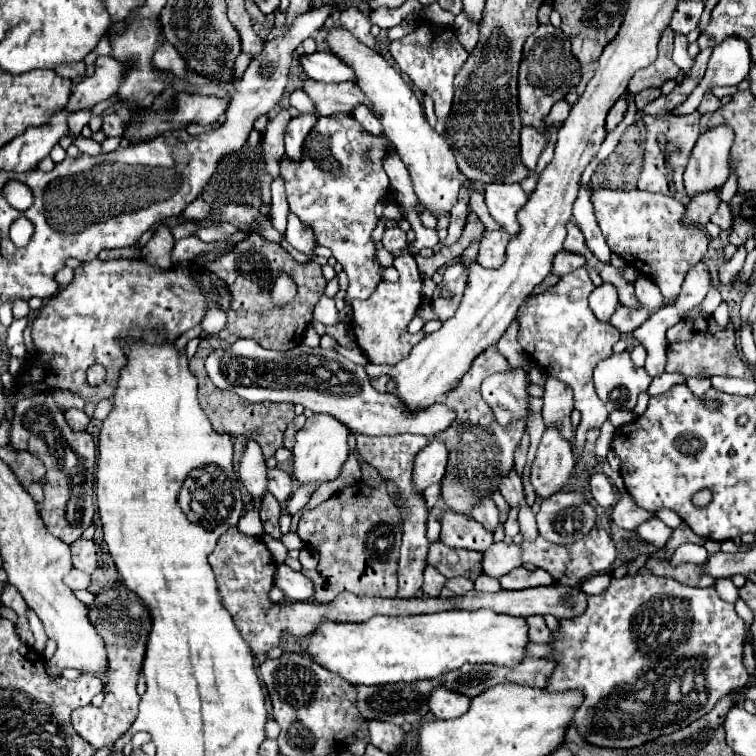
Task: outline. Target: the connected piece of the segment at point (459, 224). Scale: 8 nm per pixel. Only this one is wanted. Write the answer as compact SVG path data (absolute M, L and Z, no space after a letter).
M462 186L460 188L460 198L458 204L452 208L450 212L450 226L448 226L448 236L440 242L442 246L452 246L454 242L458 242L464 226L466 226L466 218L468 218L468 190Z

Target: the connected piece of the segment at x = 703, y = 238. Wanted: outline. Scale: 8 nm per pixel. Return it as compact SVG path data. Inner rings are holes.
M598 186L592 190L590 200L594 206L596 222L604 234L610 250L614 254L618 254L620 258L624 258L628 262L628 266L632 266L634 270L650 276L658 284L658 288L666 300L676 300L688 270L692 266L696 266L698 262L708 260L708 234L700 226L682 222L682 218L686 214L686 206L680 204L676 198L656 194L656 192L646 192L646 190L612 190L606 186Z

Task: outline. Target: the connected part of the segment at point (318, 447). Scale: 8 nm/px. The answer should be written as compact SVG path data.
M328 414L310 416L296 434L294 460L292 460L294 478L302 484L306 484L310 480L320 480L320 482L334 480L340 474L340 468L348 458L348 436L350 436L350 430L340 420L336 420Z

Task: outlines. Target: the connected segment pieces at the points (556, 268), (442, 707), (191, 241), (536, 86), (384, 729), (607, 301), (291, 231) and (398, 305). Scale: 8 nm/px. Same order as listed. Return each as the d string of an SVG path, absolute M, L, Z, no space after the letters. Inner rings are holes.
M560 250L554 258L554 266L552 266L552 274L558 274L558 276L564 276L576 268L584 266L584 258L582 256L576 256L572 252L566 252L566 250Z
M436 686L428 694L430 712L436 718L442 718L442 720L450 720L450 718L462 716L468 710L468 702L470 702L468 696L458 694L454 690L448 690L446 686Z
M188 236L188 238L182 238L174 244L174 250L172 250L172 262L178 264L178 262L184 262L184 260L194 260L200 252L208 252L206 250L206 244L198 238L198 236Z
M552 24L538 26L538 30L524 44L524 56L518 74L518 92L520 92L518 100L522 124L532 126L532 122L536 122L536 126L540 126L544 116L550 112L552 104L562 100L570 92L570 88L578 86L580 78L582 70L578 58L572 54L570 38Z
M368 720L368 730L370 730L370 742L388 754L396 752L404 740L404 730L400 726L386 724L382 720Z
M602 284L594 288L594 292L590 294L590 308L600 322L608 322L614 310L618 308L616 288L612 288L610 284Z
M288 214L288 230L284 236L292 248L296 248L304 254L312 254L312 248L316 244L316 240L312 238L312 230L308 230L308 226L298 222L298 218L294 214Z
M402 252L394 260L394 266L400 272L398 282L382 280L368 300L352 302L352 312L354 312L352 330L354 330L358 346L366 352L372 364L396 364L404 360L410 354L410 350L422 340L422 334L408 334L406 326L414 318L416 308L422 304L423 278L418 272L414 256L408 252Z

